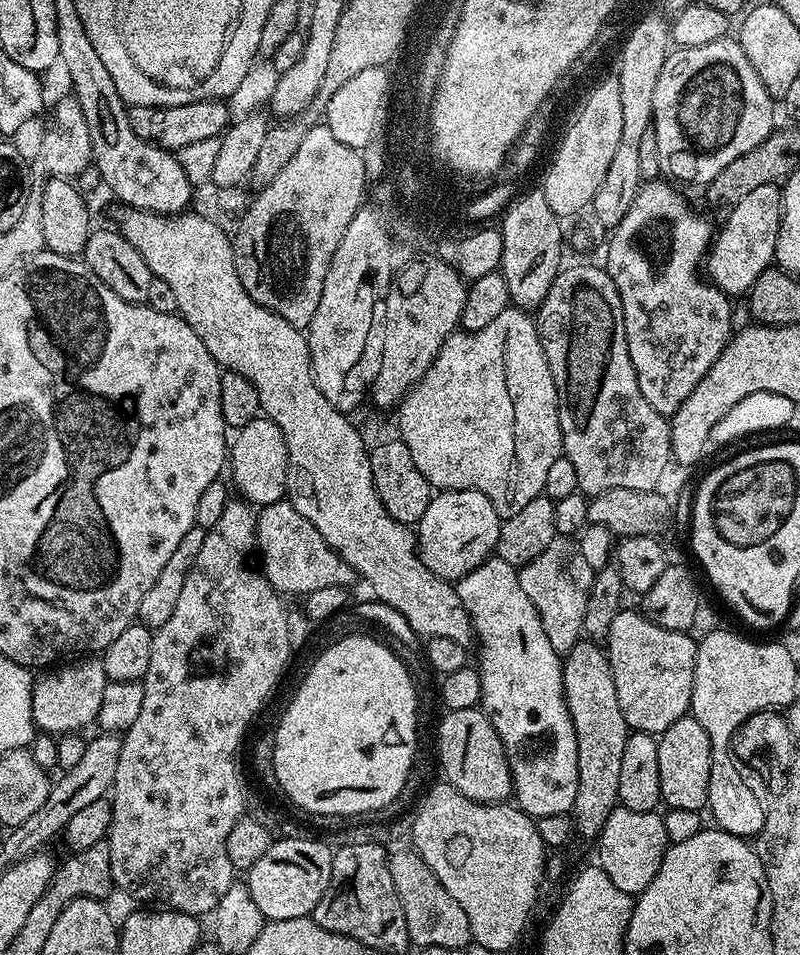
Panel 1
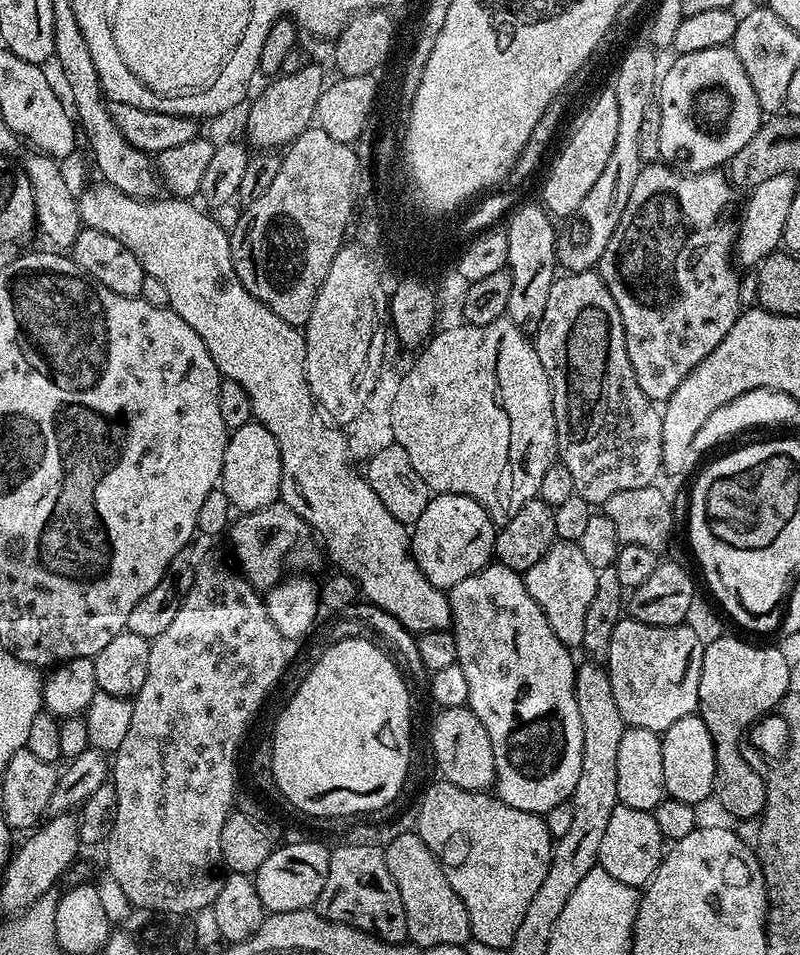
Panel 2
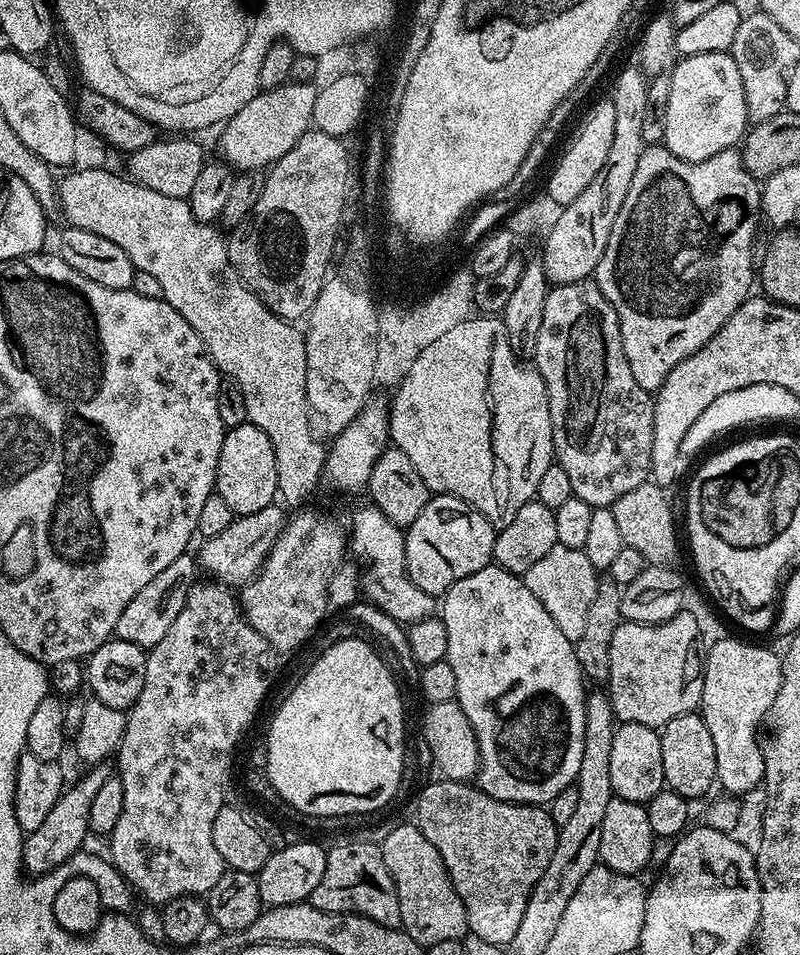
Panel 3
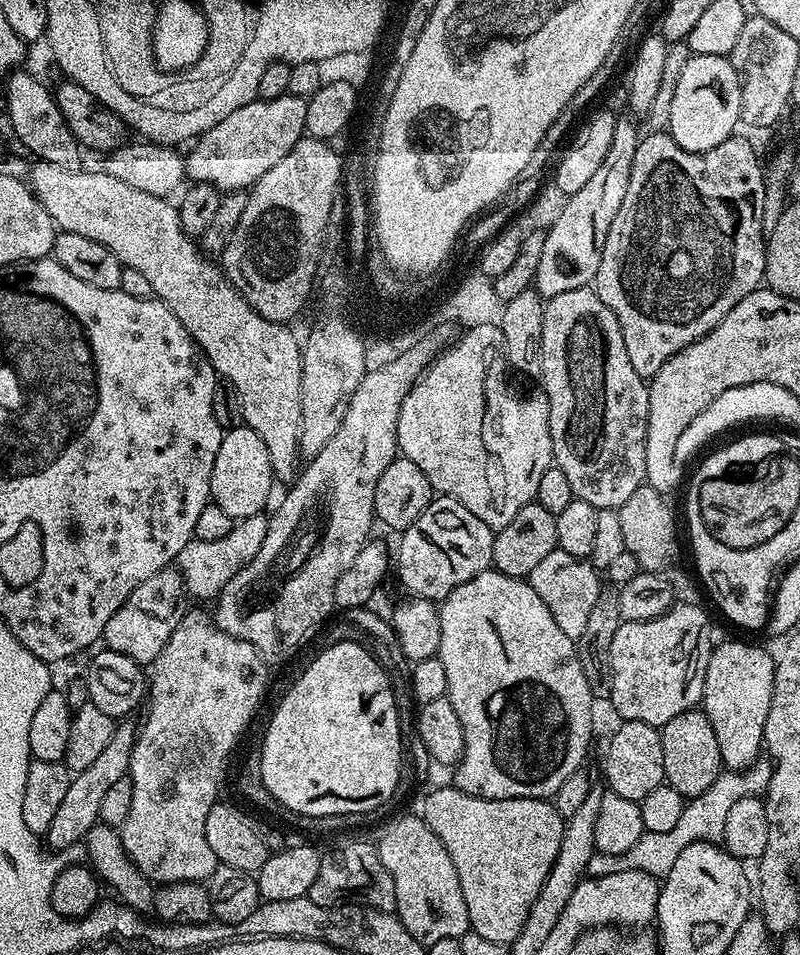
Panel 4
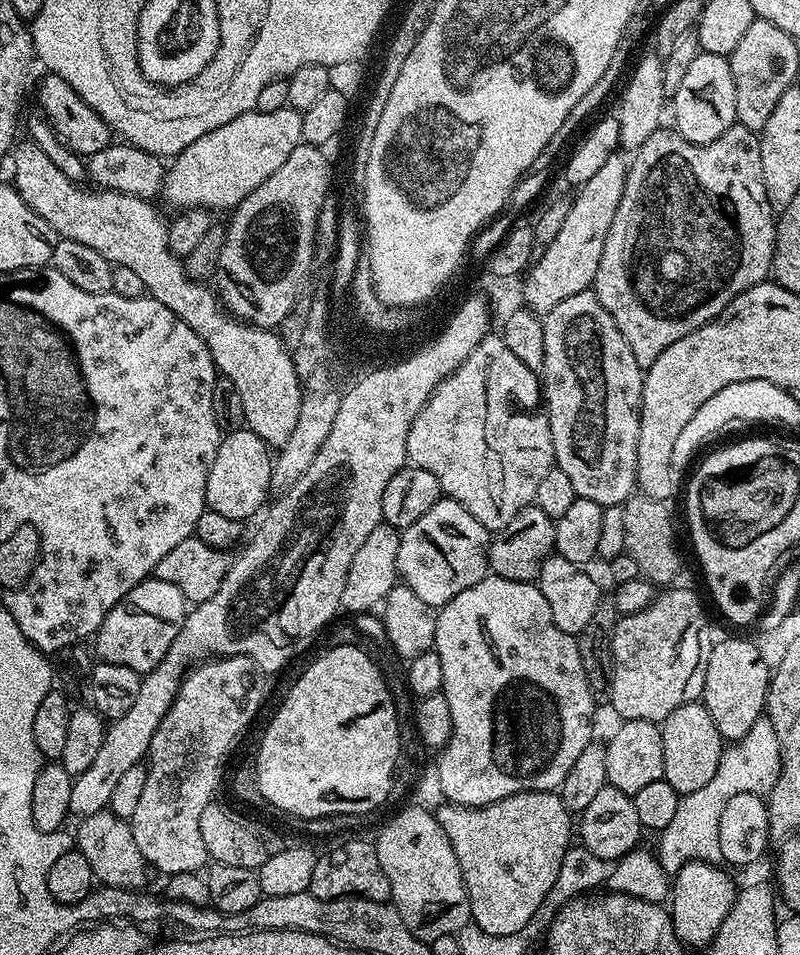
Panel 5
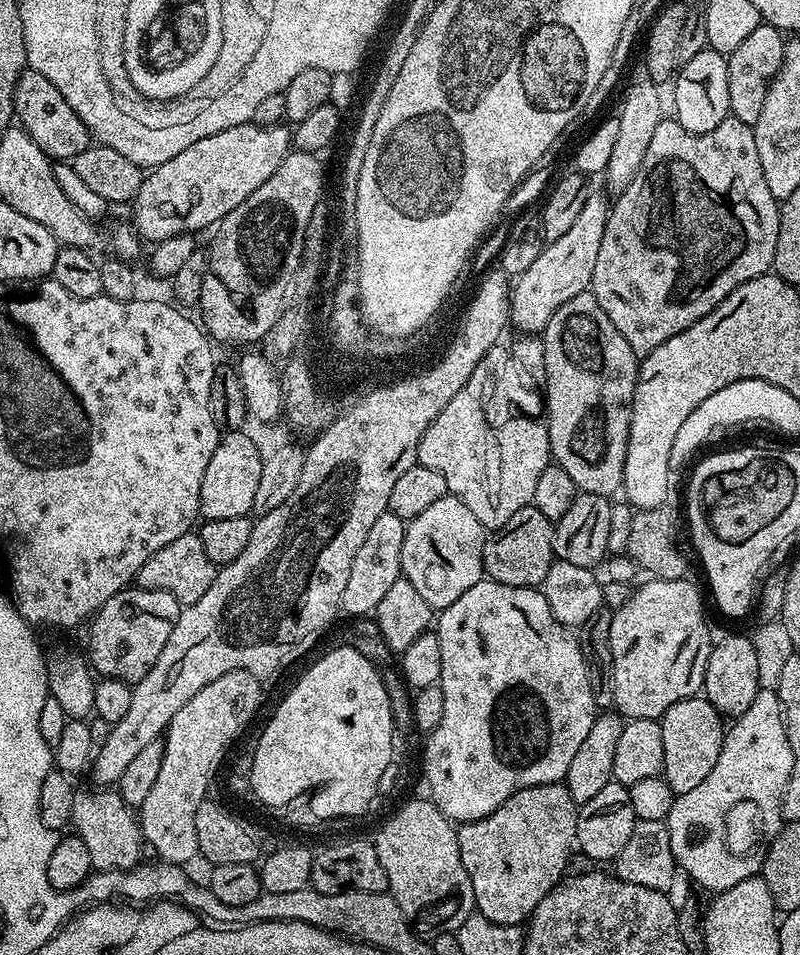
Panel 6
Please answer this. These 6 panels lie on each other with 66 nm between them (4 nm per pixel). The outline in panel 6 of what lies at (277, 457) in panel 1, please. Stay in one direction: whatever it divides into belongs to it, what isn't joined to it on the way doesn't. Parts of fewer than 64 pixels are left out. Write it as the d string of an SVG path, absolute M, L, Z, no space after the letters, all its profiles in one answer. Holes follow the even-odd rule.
M247 431L225 432L221 435L206 474L202 474L202 494L200 495L200 516L204 520L218 518L238 518L248 516L254 506L254 494L262 478L262 462L265 453L247 436Z

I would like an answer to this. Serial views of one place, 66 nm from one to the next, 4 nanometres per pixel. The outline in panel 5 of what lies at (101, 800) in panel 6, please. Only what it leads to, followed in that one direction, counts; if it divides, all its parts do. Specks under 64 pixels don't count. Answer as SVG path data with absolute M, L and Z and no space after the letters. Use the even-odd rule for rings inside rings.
M105 810L83 817L77 824L80 825L76 828L75 847L82 854L86 854L86 862L90 862L90 870L101 885L129 890L145 887L149 869L142 858L142 850L138 850L138 842L134 842L129 821L114 815L110 810Z

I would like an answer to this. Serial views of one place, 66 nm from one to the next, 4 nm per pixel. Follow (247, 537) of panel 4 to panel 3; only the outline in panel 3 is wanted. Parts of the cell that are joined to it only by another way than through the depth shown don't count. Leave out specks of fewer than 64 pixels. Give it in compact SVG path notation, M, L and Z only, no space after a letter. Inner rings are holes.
M272 503L254 514L236 516L222 534L207 537L204 549L198 555L198 568L201 573L209 572L211 579L218 584L226 584L236 590L253 580L270 554L274 542L282 534L286 523L286 512L279 503Z

